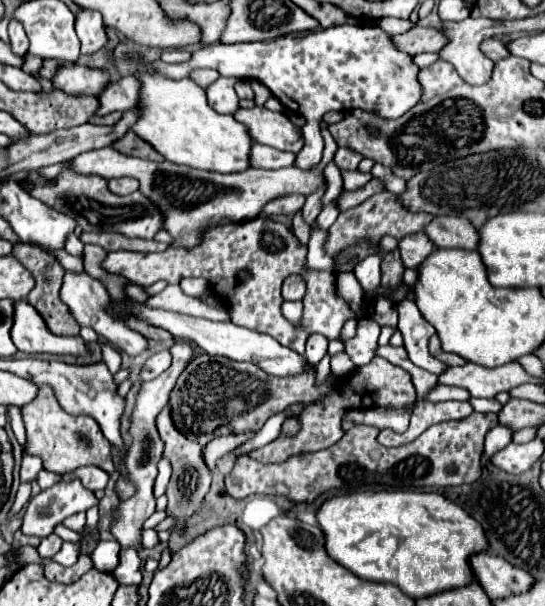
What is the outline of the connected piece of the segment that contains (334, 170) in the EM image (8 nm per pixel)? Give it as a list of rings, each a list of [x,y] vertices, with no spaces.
[[[333,161],[324,168],[324,175],[328,182],[328,187],[322,198],[322,206],[331,203],[343,191],[343,179],[339,168]]]

